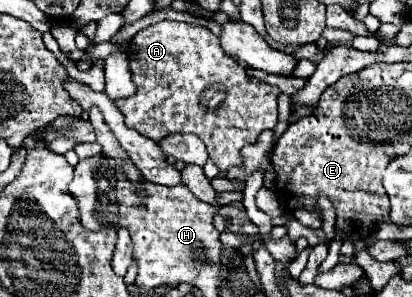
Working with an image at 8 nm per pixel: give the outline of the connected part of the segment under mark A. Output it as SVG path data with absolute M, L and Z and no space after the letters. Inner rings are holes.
M171 20L151 24L149 28L135 34L127 46L127 56L133 82L137 84L135 96L117 100L119 110L125 114L127 126L139 130L141 134L147 134L147 138L153 138L155 142L175 132L193 132L205 142L209 158L221 168L221 172L231 166L239 166L241 148L255 142L261 130L271 130L277 124L277 96L281 90L249 76L245 68L237 64L237 60L219 50L217 36L205 26Z

